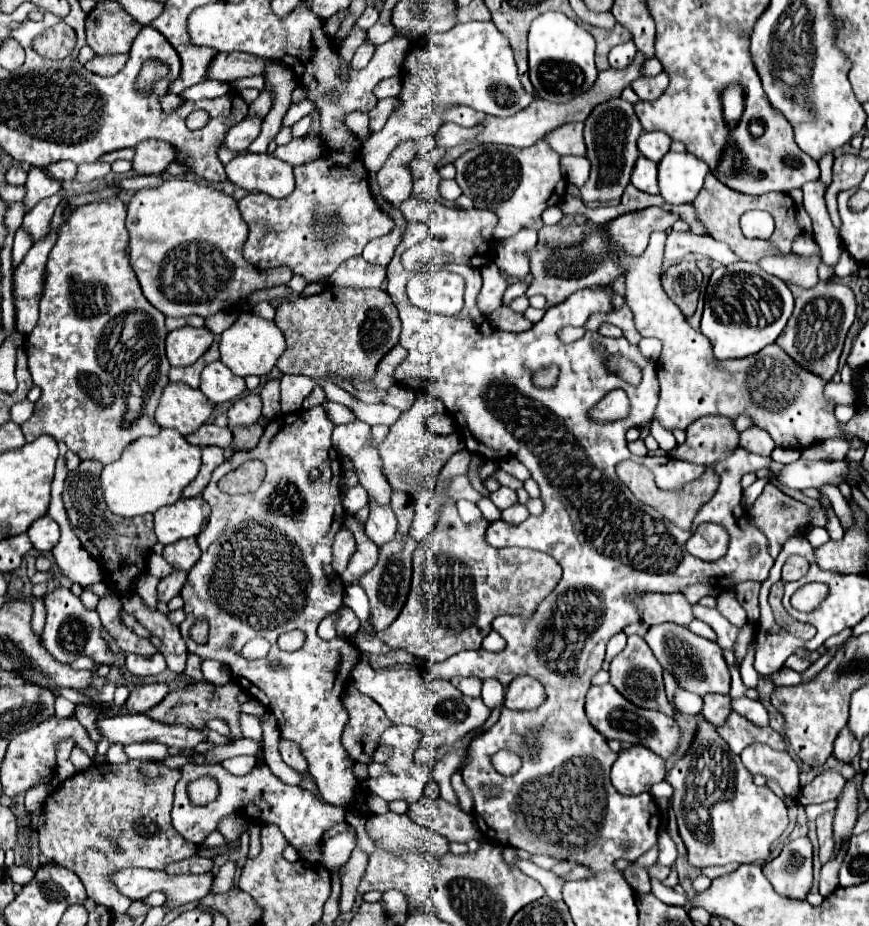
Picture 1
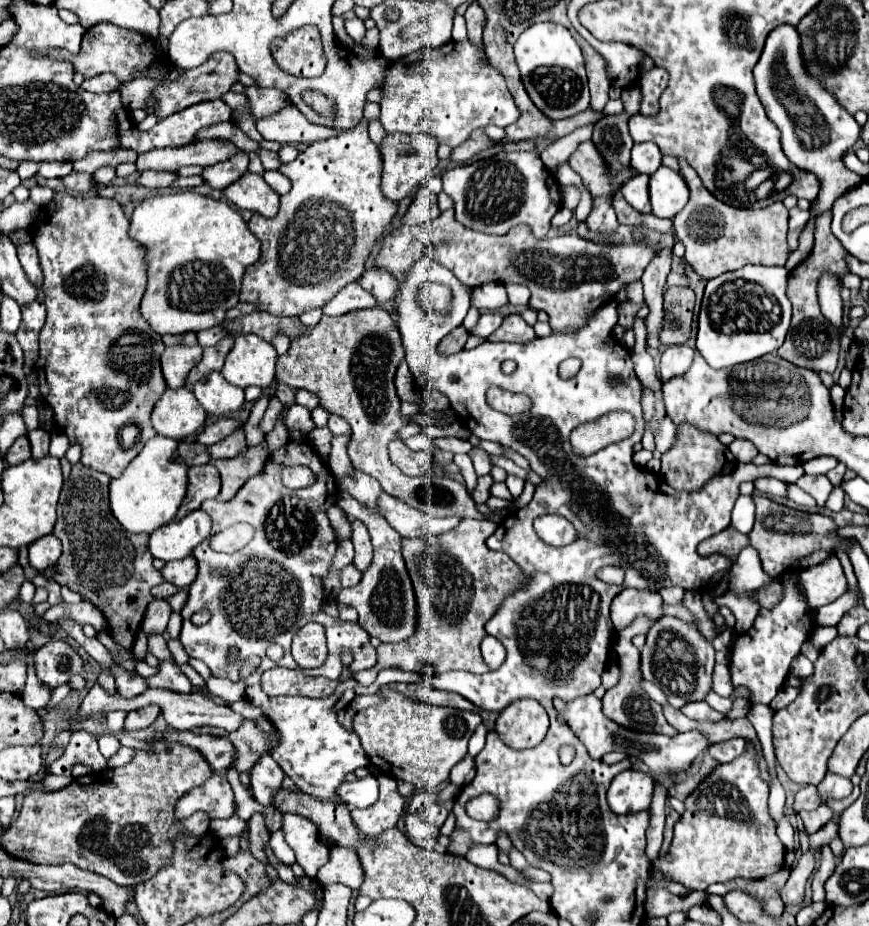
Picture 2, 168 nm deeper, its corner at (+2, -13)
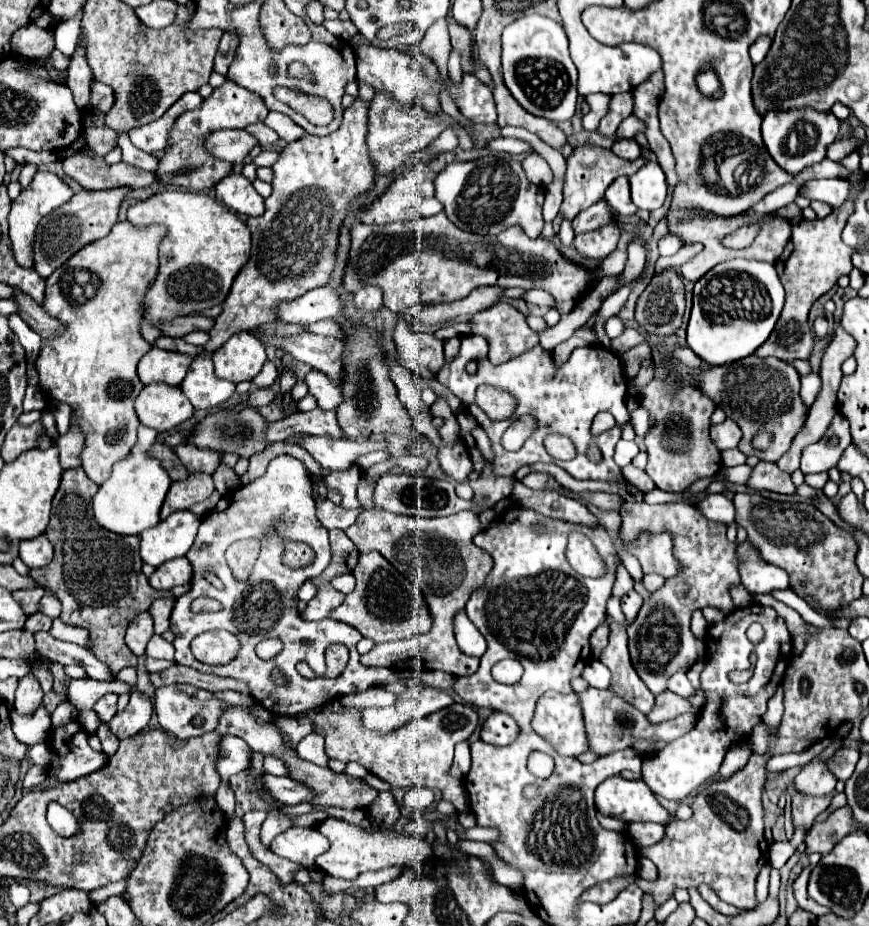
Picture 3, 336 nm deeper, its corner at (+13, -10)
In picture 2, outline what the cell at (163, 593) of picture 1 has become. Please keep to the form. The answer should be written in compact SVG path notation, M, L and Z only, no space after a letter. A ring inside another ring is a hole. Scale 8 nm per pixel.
M151 601L147 611L145 611L145 619L141 623L145 633L163 633L167 627L167 621L171 617L171 607L167 601Z

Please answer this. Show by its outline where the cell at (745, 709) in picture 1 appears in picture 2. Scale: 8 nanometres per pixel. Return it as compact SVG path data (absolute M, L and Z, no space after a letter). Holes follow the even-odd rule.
M709 693L707 695L707 699L705 699L715 711L719 711L719 713L723 713L723 715L729 715L729 711L731 711L731 707L733 707L733 703L731 703L731 699L725 699L725 697L719 697L717 693Z

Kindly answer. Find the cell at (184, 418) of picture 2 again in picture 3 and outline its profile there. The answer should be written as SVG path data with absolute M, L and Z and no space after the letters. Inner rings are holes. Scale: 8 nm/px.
M150 384L136 398L136 414L142 424L156 432L166 432L192 416L192 404L178 386Z

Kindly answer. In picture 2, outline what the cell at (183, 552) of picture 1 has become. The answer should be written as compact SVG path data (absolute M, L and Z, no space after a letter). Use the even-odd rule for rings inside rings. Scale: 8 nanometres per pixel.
M189 555L189 559L165 563L165 567L161 569L161 575L165 581L173 583L179 589L189 587L197 577L197 561L195 561L195 557Z

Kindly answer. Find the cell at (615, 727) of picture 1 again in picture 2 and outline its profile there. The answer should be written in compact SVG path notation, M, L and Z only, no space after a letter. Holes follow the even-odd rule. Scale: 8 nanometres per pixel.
M585 695L585 697L571 701L571 703L555 699L555 707L563 715L563 719L569 723L573 733L579 737L579 741L587 747L587 751L593 759L601 759L609 751L623 751L629 757L641 759L655 775L673 777L673 775L683 773L693 763L693 759L709 747L709 743L701 737L699 731L679 733L673 737L667 737L661 733L629 731L629 729L613 723L609 717L605 717L605 713L601 711L601 699L597 699L595 695Z

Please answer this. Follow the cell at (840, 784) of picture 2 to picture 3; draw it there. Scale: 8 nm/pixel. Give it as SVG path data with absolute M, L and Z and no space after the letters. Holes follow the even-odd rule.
M790 788L790 794L792 794L792 824L804 826L804 828L810 828L816 816L824 812L832 800L832 796L824 796L824 798L802 796L794 788Z

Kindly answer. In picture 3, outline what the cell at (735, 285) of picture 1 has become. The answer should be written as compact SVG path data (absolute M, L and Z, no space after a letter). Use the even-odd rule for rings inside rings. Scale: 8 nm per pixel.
M728 260L716 264L694 284L694 306L688 322L688 346L708 364L720 366L754 354L762 346L784 306L784 288L774 264Z

